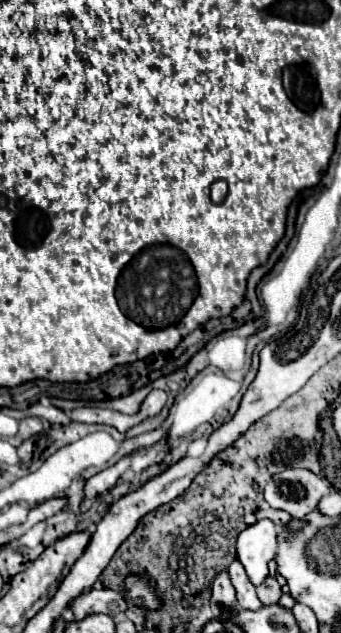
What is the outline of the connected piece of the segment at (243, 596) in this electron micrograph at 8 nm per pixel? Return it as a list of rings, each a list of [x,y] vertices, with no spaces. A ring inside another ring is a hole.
[[[233,562],[229,568],[229,580],[237,592],[237,602],[241,608],[245,610],[259,610],[261,608],[261,602],[255,594],[255,586],[245,578],[245,570],[241,570],[241,562]]]

